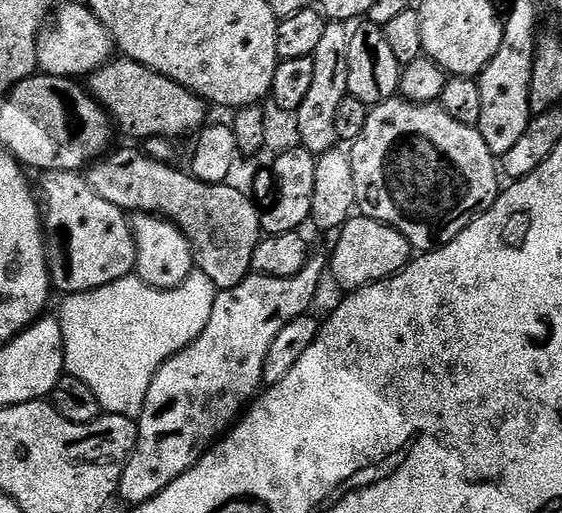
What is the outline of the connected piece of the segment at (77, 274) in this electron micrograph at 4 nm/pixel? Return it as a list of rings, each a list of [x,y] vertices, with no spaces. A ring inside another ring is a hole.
[[[46,171],[39,179],[38,202],[48,244],[48,271],[57,292],[86,293],[135,272],[136,238],[129,212],[98,197],[81,172]]]

